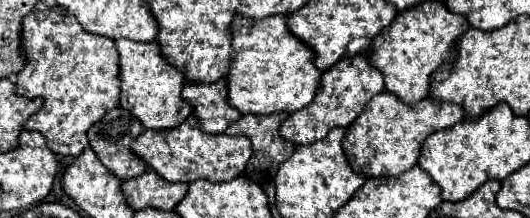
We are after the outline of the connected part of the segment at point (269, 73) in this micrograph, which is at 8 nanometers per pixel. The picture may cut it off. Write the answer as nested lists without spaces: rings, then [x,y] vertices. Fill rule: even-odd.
[[[269,16],[261,22],[249,22],[249,18],[233,18],[233,56],[229,64],[227,100],[241,114],[273,114],[273,112],[297,112],[307,106],[317,94],[321,72],[315,68],[315,54],[299,38],[287,30],[287,16]]]

